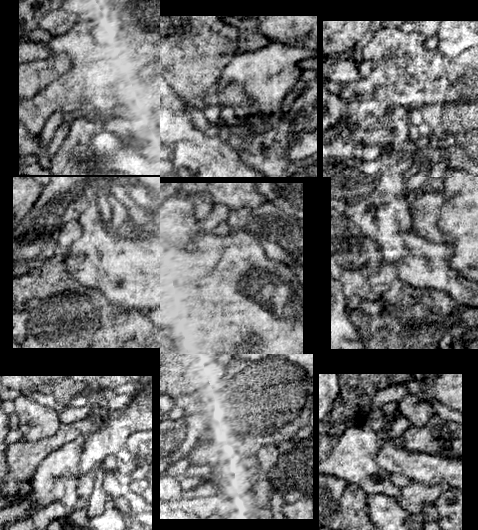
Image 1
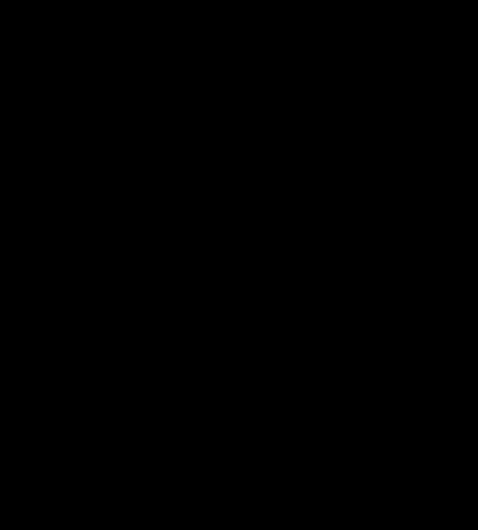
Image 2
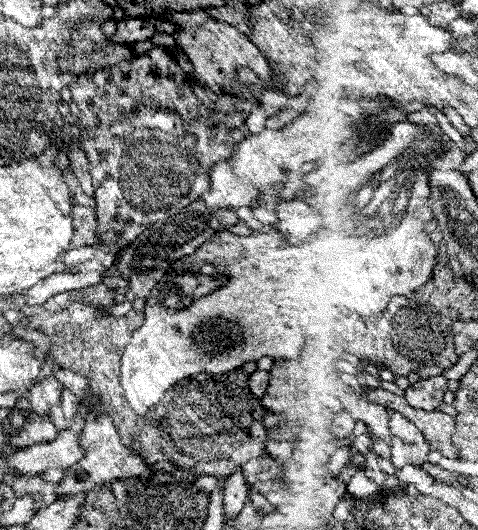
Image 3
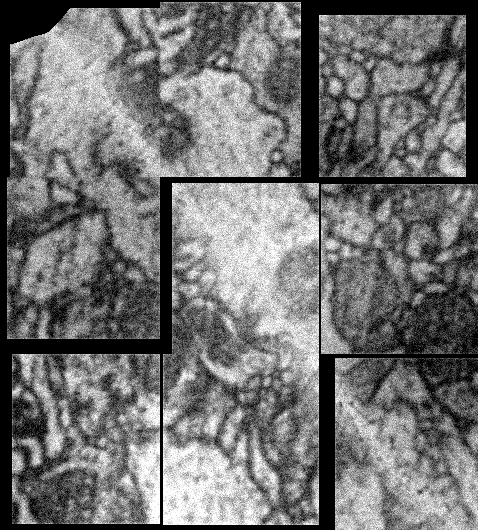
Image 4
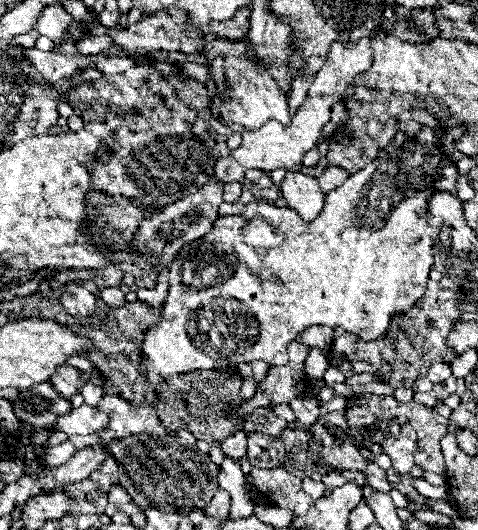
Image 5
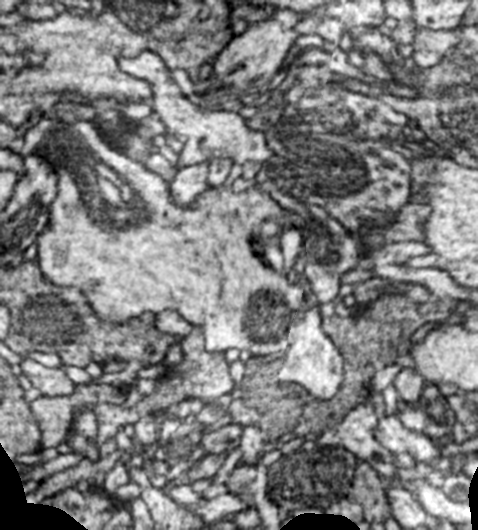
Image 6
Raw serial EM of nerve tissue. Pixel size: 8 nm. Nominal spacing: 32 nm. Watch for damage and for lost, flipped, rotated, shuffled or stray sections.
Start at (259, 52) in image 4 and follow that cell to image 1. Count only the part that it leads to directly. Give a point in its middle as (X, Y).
(73, 324)

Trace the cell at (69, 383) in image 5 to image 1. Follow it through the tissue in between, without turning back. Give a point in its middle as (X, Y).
(417, 411)

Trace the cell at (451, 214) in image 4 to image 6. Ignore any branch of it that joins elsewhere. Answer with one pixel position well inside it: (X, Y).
(205, 467)

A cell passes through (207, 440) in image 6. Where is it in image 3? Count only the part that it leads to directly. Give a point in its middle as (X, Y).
(258, 470)

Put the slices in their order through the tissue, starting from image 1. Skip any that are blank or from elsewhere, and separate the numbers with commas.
1, 3, 6, 4, 5

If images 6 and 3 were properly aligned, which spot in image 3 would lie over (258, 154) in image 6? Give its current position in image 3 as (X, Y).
(220, 197)

